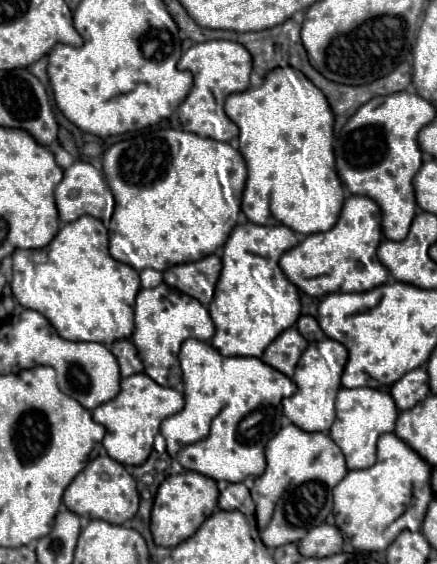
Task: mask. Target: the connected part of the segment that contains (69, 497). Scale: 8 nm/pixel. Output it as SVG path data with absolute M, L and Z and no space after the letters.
M102 455L90 461L90 465L82 473L78 473L78 477L68 485L64 493L64 505L70 511L82 517L102 519L114 525L122 525L124 521L132 519L138 511L138 501L140 501L140 495L138 495L134 477L118 461L110 459L108 455Z

